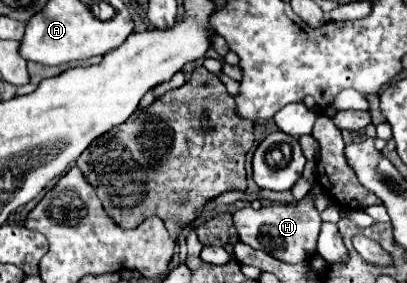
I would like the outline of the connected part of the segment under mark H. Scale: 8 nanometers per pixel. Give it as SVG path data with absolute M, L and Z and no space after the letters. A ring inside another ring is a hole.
M320 185L312 187L312 193L308 193L298 205L268 205L258 211L252 207L240 209L234 213L234 225L240 235L240 241L270 253L272 257L284 261L284 263L306 263L310 261L312 253L316 253L316 239L320 231L320 213L314 207L314 197L320 193Z

